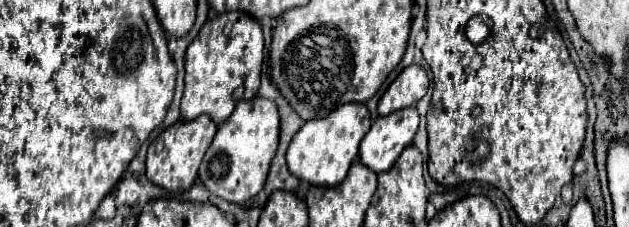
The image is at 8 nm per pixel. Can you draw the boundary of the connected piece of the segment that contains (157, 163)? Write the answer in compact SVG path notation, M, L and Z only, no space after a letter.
M199 115L193 121L179 121L175 125L167 127L159 137L163 147L157 147L157 139L149 145L149 151L147 151L147 179L153 185L163 187L163 189L173 191L173 193L187 191L197 177L199 163L201 163L207 147L211 145L215 133L217 133L217 125L207 115Z

